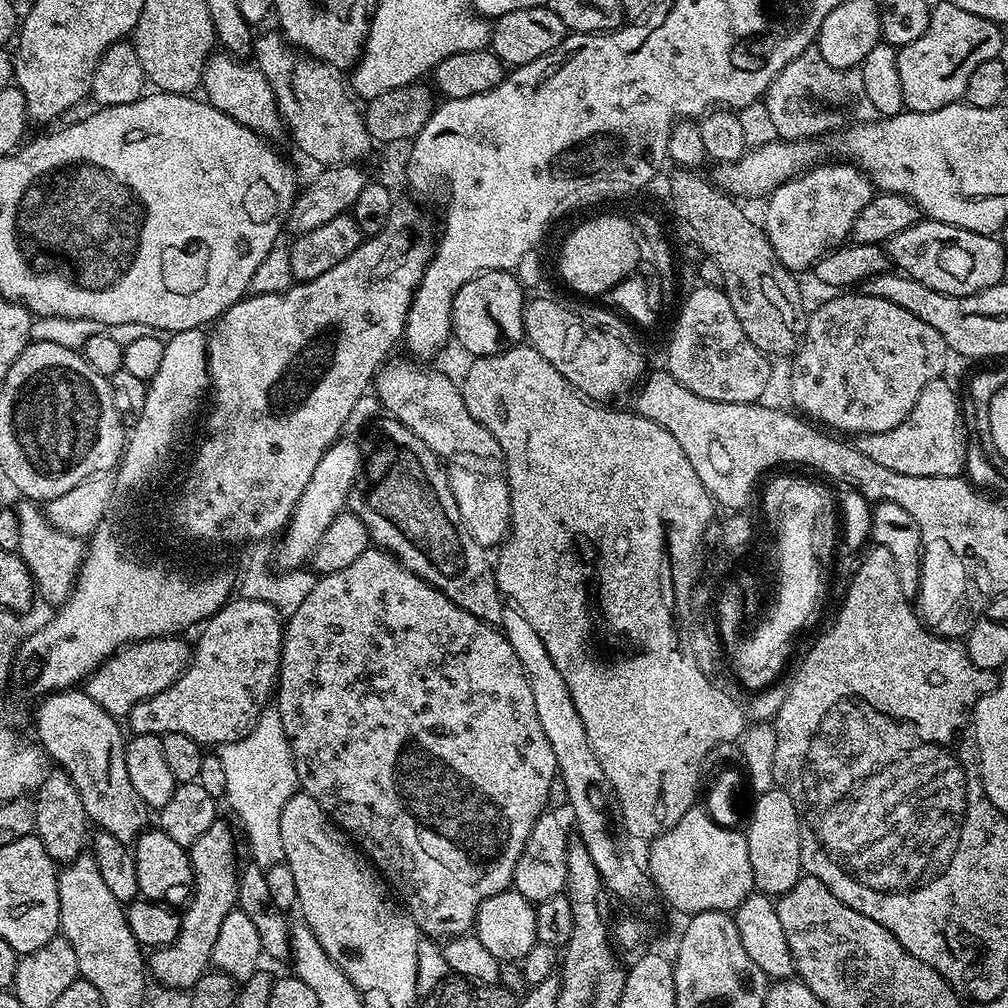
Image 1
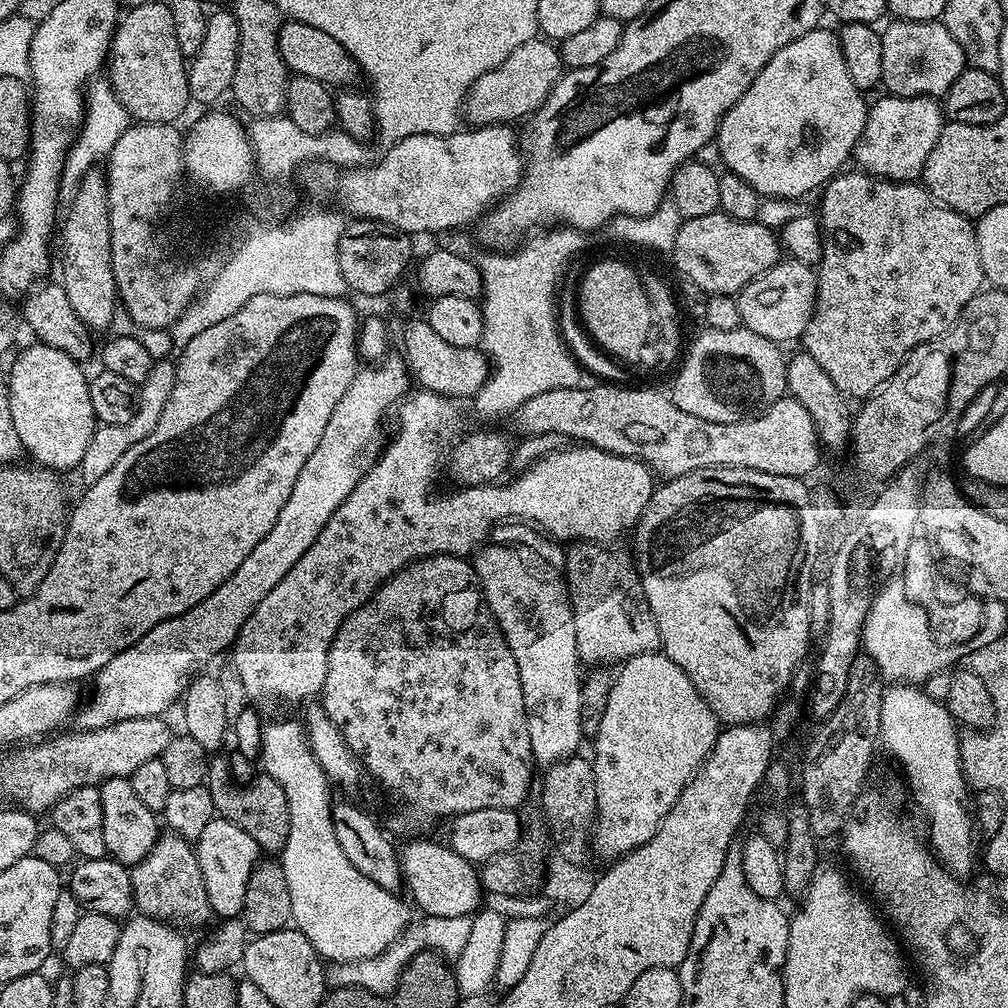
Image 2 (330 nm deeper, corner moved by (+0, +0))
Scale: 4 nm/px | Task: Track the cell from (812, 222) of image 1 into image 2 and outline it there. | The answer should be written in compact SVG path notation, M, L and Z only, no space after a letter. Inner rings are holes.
M884 94L875 105L869 107L866 126L856 143L854 160L869 176L878 176L885 180L899 180L901 182L916 182L924 175L926 158L930 158L930 150L934 150L934 142L942 134L946 117L942 111L939 99L931 96L894 96Z

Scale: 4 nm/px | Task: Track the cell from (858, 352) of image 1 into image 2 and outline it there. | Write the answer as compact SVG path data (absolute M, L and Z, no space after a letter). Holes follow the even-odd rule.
M844 170L833 176L819 193L821 196L818 219L822 243L820 263L815 269L816 305L802 337L802 348L810 354L810 358L814 358L814 362L818 362L818 366L822 366L822 370L826 370L826 374L830 374L834 386L838 386L838 390L843 392L845 397L867 398L900 369L901 362L908 357L909 352L915 350L920 344L926 344L930 340L943 336L949 328L954 327L966 302L970 302L970 298L974 298L977 292L981 291L985 278L982 262L978 258L976 225L969 217L963 216L961 212L955 212L953 208L948 208L944 204L939 204L928 193L923 183L885 180L878 176L869 176L863 170L848 171Z

